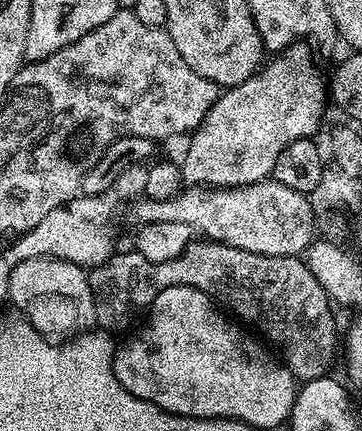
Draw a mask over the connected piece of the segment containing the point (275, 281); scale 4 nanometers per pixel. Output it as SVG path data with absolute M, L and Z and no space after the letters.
M198 240L187 246L181 256L168 262L150 262L143 254L137 252L130 254L115 252L103 266L93 269L89 280L94 293L96 322L106 332L122 330L138 313L141 315L149 311L150 305L160 292L164 292L164 288L191 286L207 294L215 303L221 304L231 315L239 314L243 318L241 319L243 323L251 322L263 334L261 337L267 343L275 342L281 361L285 362L288 369L294 373L295 379L310 382L313 378L327 377L331 373L330 365L334 362L334 353L337 350L339 353L340 350L340 330L338 334L330 297L324 292L324 288L320 288L316 276L312 276L305 261L298 256L293 258L260 256L254 252L232 248L223 242Z

